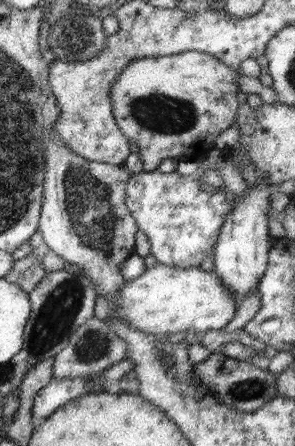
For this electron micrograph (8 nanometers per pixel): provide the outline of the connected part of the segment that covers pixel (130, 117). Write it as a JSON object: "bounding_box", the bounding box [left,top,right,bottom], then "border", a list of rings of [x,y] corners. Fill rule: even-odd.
{"bounding_box":[111,50,239,172],"border":[[[190,50],[181,54],[172,54],[164,57],[142,58],[133,62],[130,62],[124,69],[120,70],[120,75],[116,78],[117,82],[113,82],[113,88],[111,88],[111,103],[112,113],[115,117],[117,126],[121,129],[121,132],[127,137],[137,142],[139,146],[138,153],[143,157],[144,172],[151,172],[158,169],[162,160],[167,157],[182,157],[187,154],[191,154],[193,150],[197,150],[197,144],[202,145],[205,142],[205,138],[209,138],[209,144],[211,144],[211,138],[221,134],[224,130],[227,130],[234,124],[239,108],[239,100],[237,96],[239,94],[239,85],[237,85],[236,78],[239,76],[239,71],[235,71],[229,68],[224,62],[221,62],[218,58],[215,58],[211,54],[205,54],[196,50]]]}

